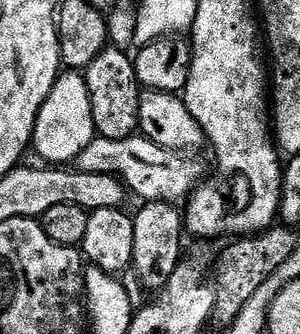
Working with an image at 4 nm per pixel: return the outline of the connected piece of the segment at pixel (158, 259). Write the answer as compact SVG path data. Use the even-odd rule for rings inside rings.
M147 202L139 213L134 213L131 222L133 246L131 263L125 273L125 287L132 305L142 306L148 303L149 297L166 281L168 282L173 265L176 263L175 239L181 232L181 216L175 213L172 205L162 202Z

